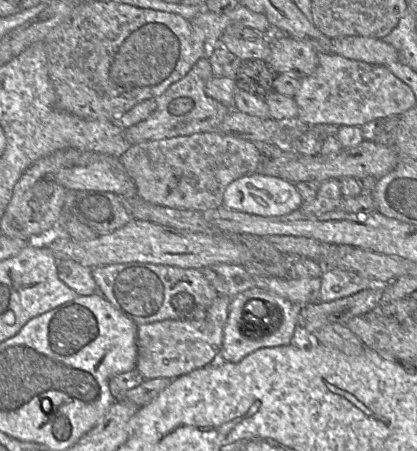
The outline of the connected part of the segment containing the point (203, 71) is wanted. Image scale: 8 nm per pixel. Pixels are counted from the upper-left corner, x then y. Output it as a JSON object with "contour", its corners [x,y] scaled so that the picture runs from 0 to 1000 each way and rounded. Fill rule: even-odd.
{"contour":[[[496,124],[475,133],[434,177],[415,184],[384,215],[374,217],[376,237],[348,268],[297,286],[297,306],[314,322],[348,313],[376,313],[475,295],[520,293],[525,277],[554,242],[508,220],[492,206],[492,184],[511,171]]]}

